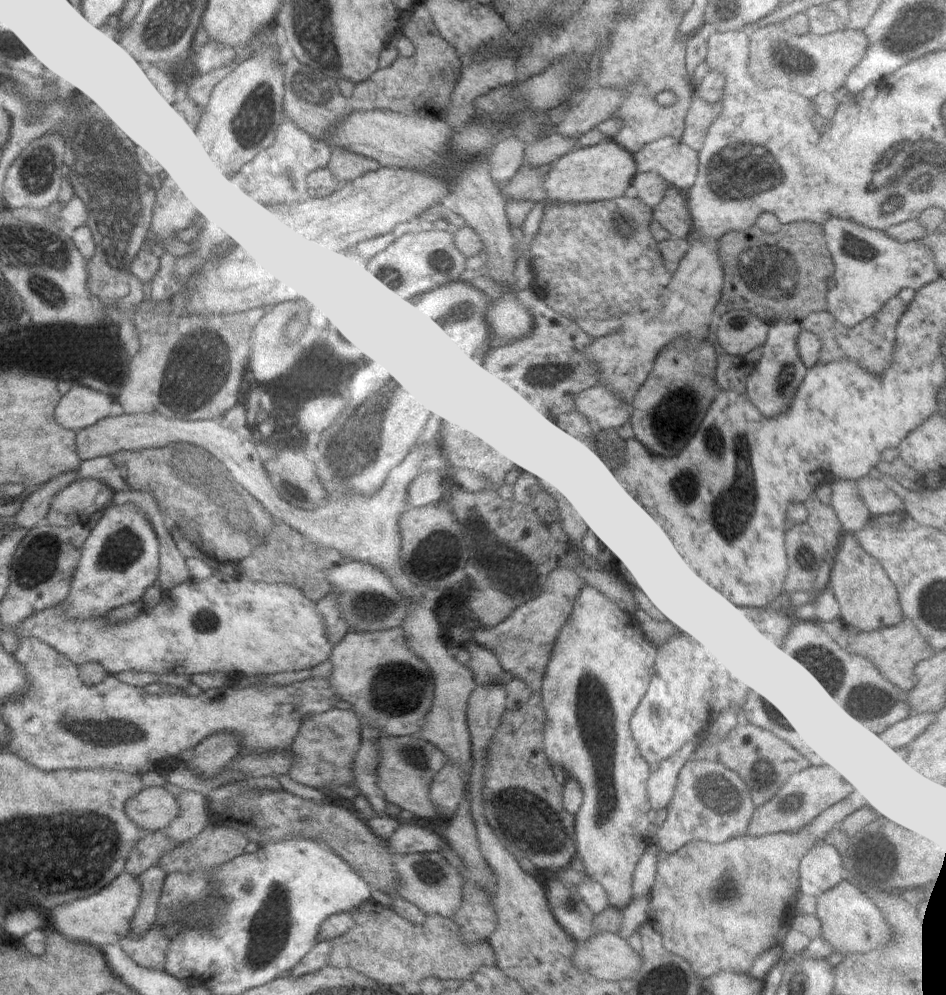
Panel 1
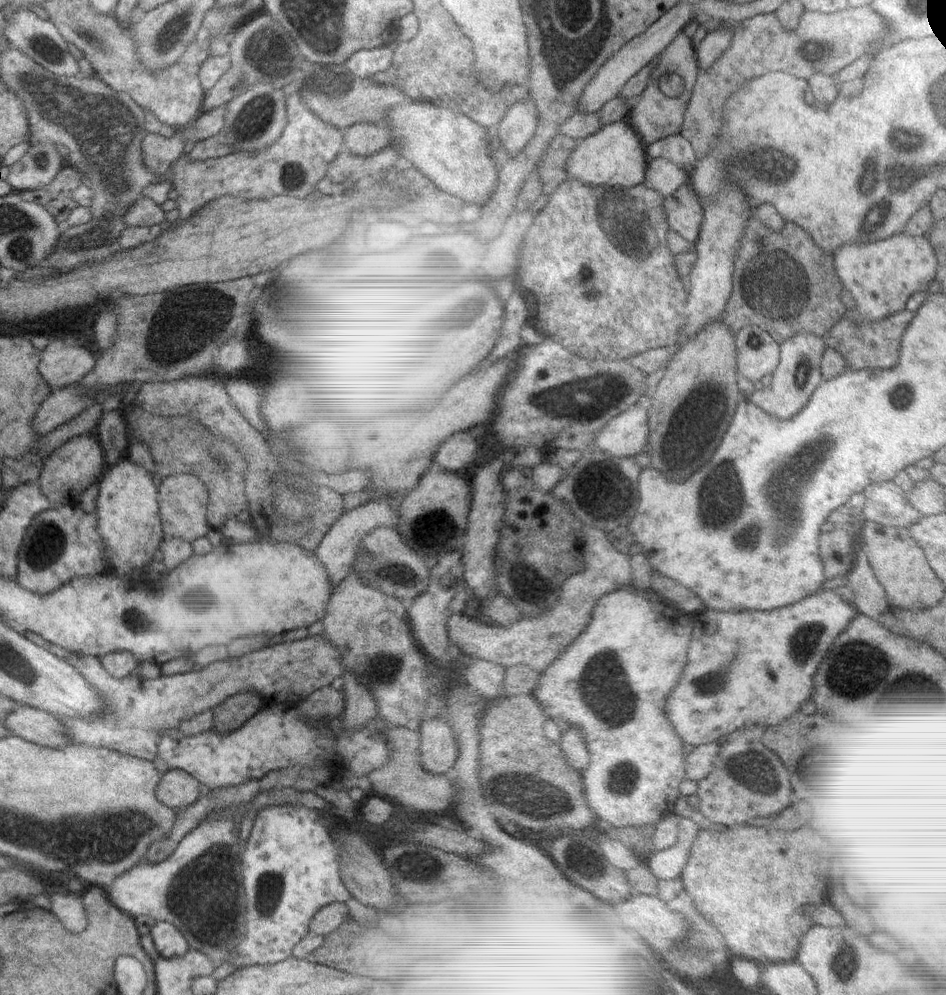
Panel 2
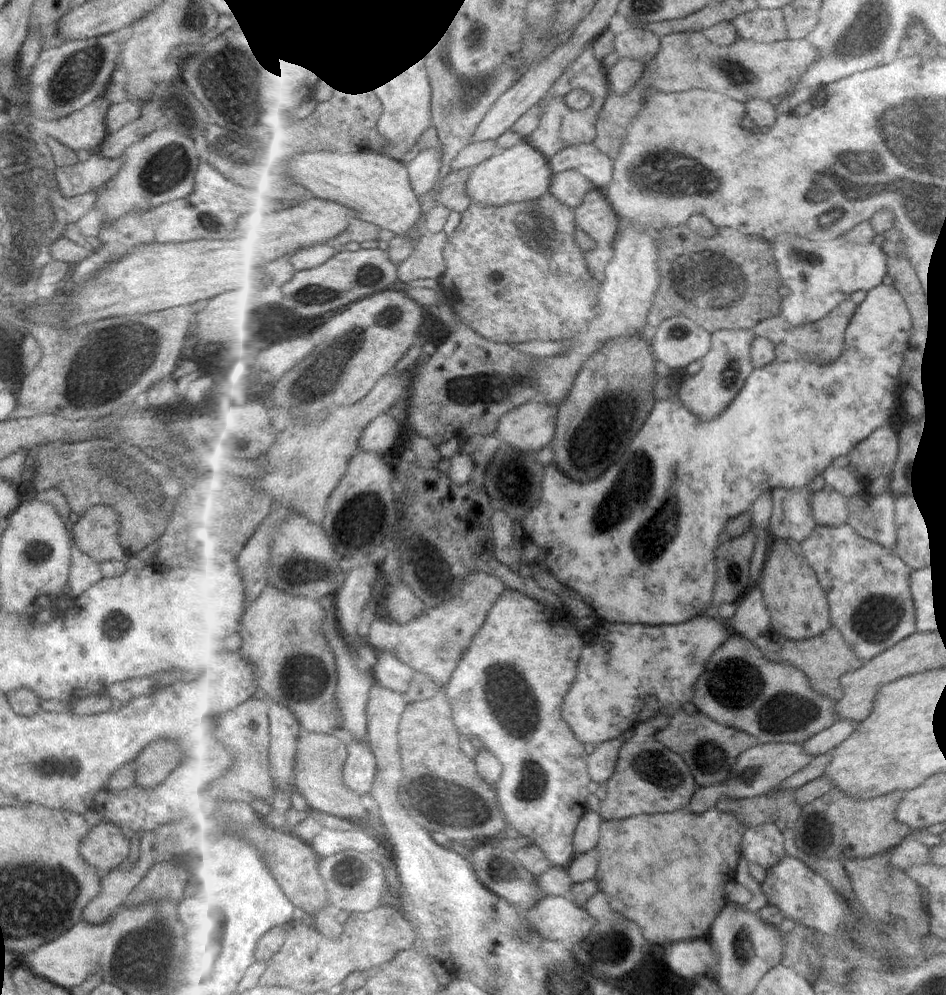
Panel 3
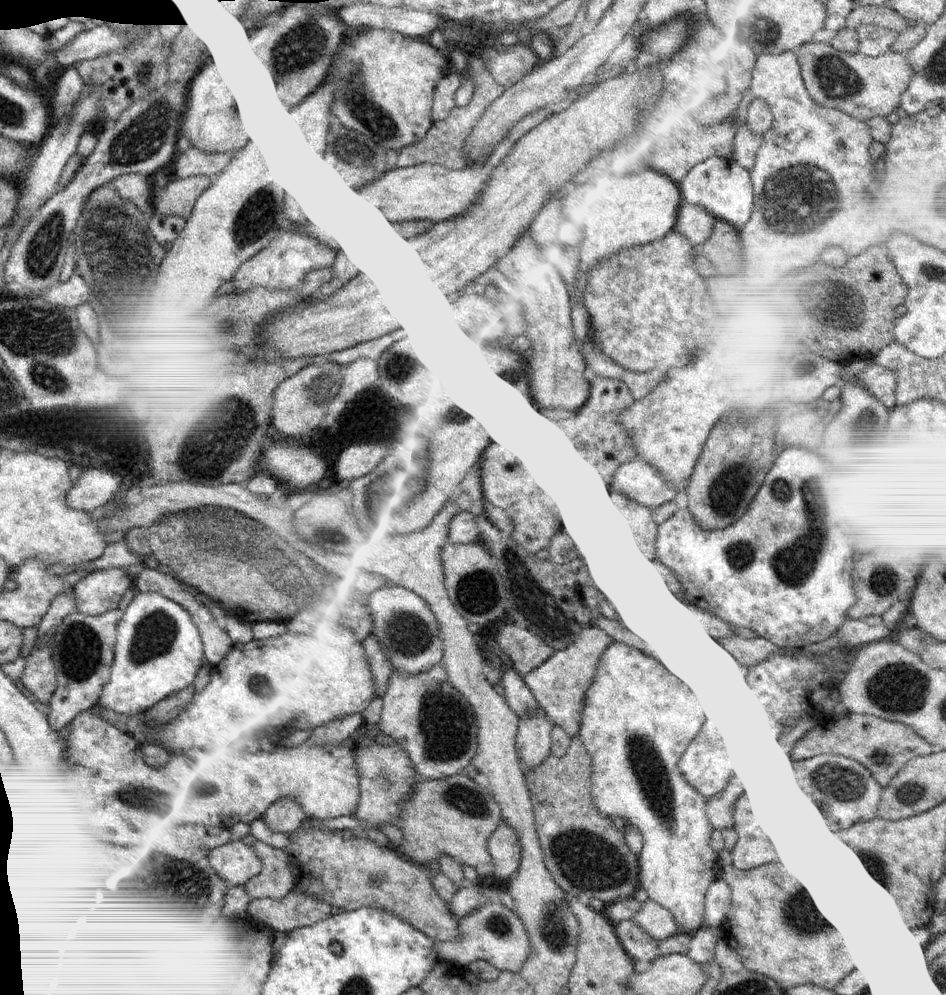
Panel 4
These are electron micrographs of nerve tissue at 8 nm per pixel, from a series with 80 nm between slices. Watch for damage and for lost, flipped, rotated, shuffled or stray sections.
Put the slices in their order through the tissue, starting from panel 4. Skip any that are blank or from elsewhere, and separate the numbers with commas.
4, 1, 3, 2

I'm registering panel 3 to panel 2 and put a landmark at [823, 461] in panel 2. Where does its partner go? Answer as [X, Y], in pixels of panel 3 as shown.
[742, 454]

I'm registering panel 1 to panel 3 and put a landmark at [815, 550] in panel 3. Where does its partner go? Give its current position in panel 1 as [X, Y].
[877, 537]

